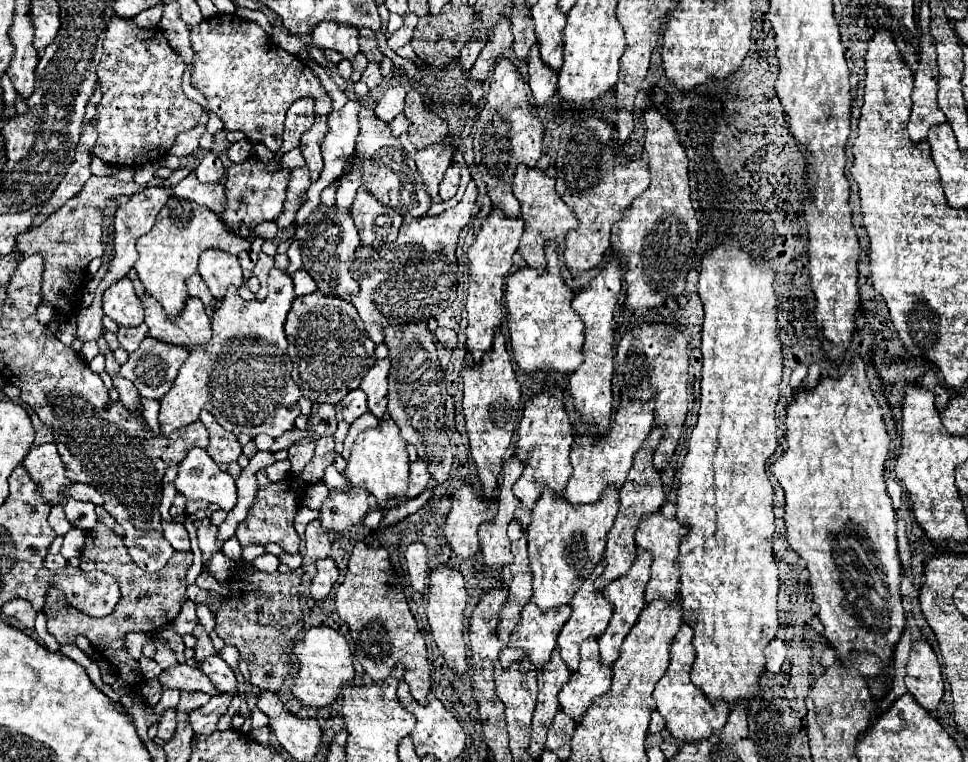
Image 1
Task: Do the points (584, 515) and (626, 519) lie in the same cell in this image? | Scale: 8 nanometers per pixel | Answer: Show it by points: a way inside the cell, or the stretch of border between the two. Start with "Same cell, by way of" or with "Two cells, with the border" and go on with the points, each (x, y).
Two cells, with the border (601, 562), (603, 552), (605, 551), (607, 534), (613, 527), (618, 514), (618, 489)

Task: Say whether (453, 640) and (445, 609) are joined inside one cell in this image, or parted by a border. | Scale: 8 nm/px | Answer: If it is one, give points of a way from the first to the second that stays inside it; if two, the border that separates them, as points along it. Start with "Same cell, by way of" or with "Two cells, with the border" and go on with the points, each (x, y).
Same cell, by way of (446, 625)

